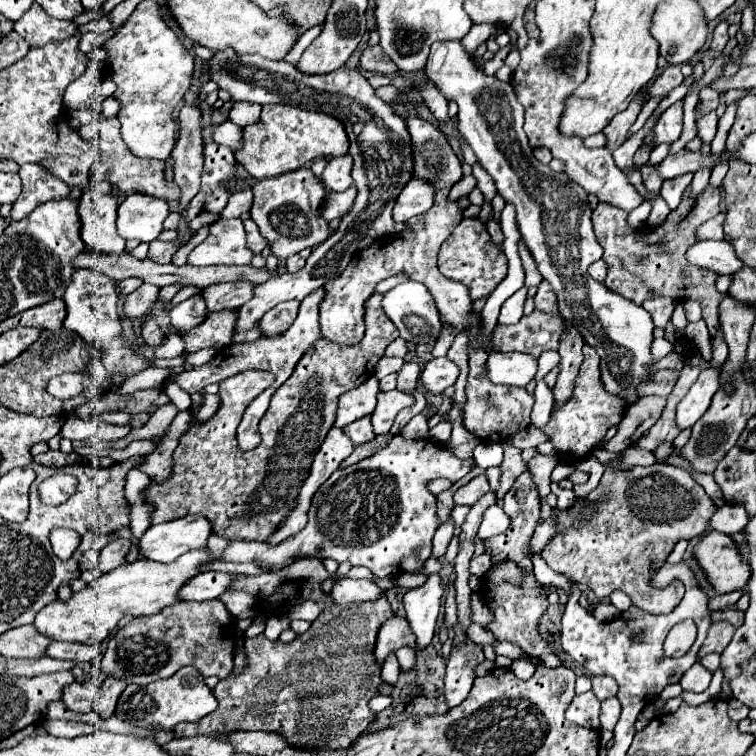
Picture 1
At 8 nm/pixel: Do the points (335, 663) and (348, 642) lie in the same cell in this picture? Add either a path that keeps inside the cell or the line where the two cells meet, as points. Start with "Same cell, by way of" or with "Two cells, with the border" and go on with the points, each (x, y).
Same cell, by way of (338, 653)

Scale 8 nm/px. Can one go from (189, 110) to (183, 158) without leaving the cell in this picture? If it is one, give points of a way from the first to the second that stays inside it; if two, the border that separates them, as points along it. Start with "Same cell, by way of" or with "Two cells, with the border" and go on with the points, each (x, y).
Same cell, by way of (185, 134)

